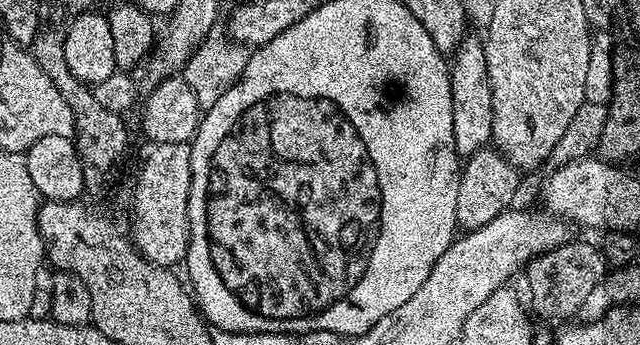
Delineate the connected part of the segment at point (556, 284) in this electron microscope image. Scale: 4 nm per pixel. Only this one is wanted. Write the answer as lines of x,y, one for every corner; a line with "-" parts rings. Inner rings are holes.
568,240
542,254
536,254
525,267
527,290
531,293
530,309
535,309
543,318
574,319
581,304
585,304
585,299
589,297
589,292
597,288
608,270
609,263
596,243
594,246
591,242

